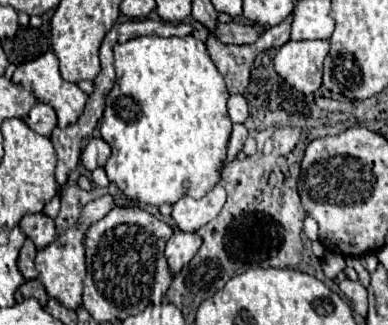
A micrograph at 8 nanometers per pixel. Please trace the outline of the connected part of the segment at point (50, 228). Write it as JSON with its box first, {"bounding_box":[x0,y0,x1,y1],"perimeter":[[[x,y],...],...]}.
{"bounding_box":[20,212,56,248],"perimeter":[[[42,212],[40,214],[26,214],[20,220],[20,228],[36,244],[36,248],[46,248],[50,242],[56,240],[54,220]]]}

